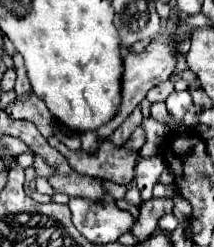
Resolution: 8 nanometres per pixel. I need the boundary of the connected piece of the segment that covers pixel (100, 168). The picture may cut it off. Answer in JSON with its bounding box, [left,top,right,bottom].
[48,136,138,186]

